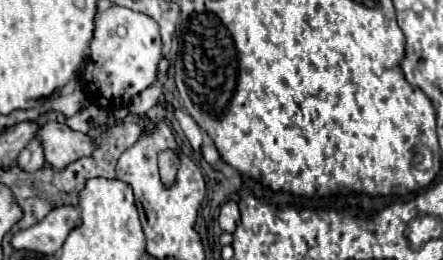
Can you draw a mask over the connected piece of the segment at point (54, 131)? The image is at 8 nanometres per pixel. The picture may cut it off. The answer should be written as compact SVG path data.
M64 122L44 124L38 138L44 144L46 162L56 170L64 170L68 164L90 156L96 148L96 142L88 134L74 132Z

